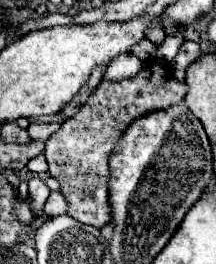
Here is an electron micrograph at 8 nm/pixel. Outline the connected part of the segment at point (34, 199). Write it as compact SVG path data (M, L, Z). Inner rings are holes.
M32 177L28 181L28 191L30 191L30 197L28 197L30 199L30 209L34 211L36 217L40 217L42 215L42 207L46 203L48 195L50 195L50 189L46 185L42 185L42 179Z

